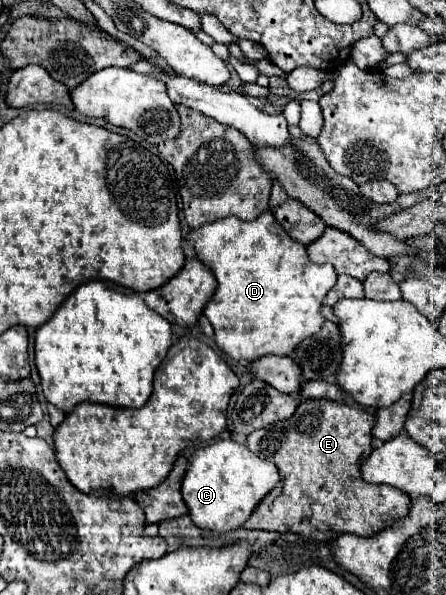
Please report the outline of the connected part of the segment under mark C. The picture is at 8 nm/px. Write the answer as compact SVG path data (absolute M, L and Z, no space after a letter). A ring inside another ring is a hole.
M224 439L214 441L208 447L196 449L190 467L182 481L182 499L188 507L188 515L200 529L212 529L228 533L242 527L258 503L280 481L280 473L274 463L262 461L248 447Z

